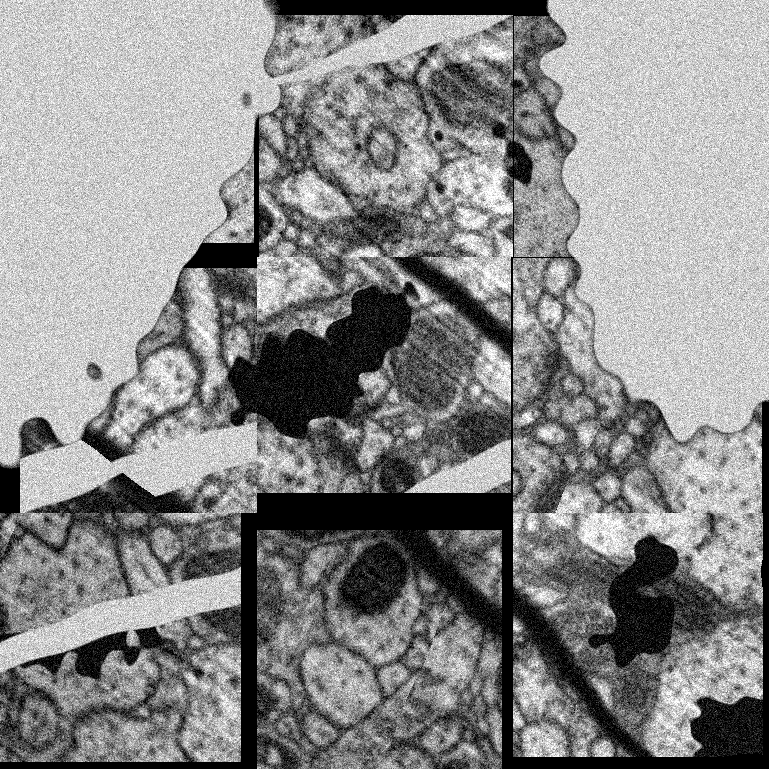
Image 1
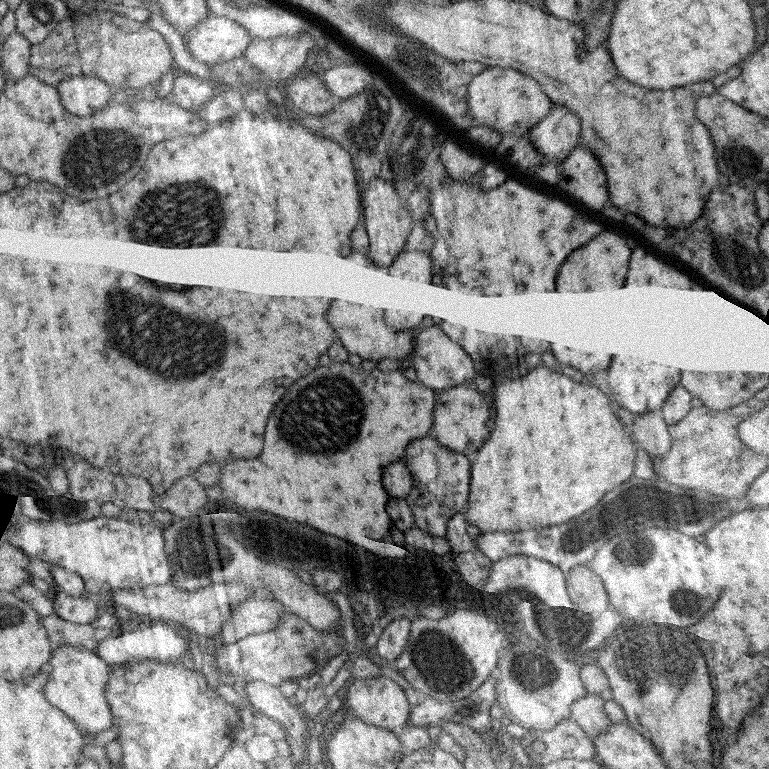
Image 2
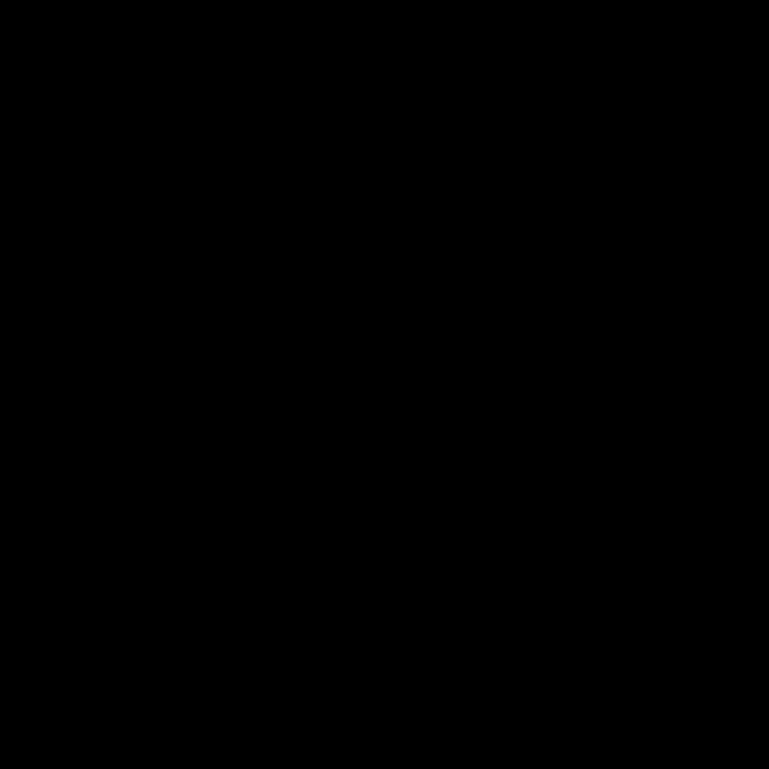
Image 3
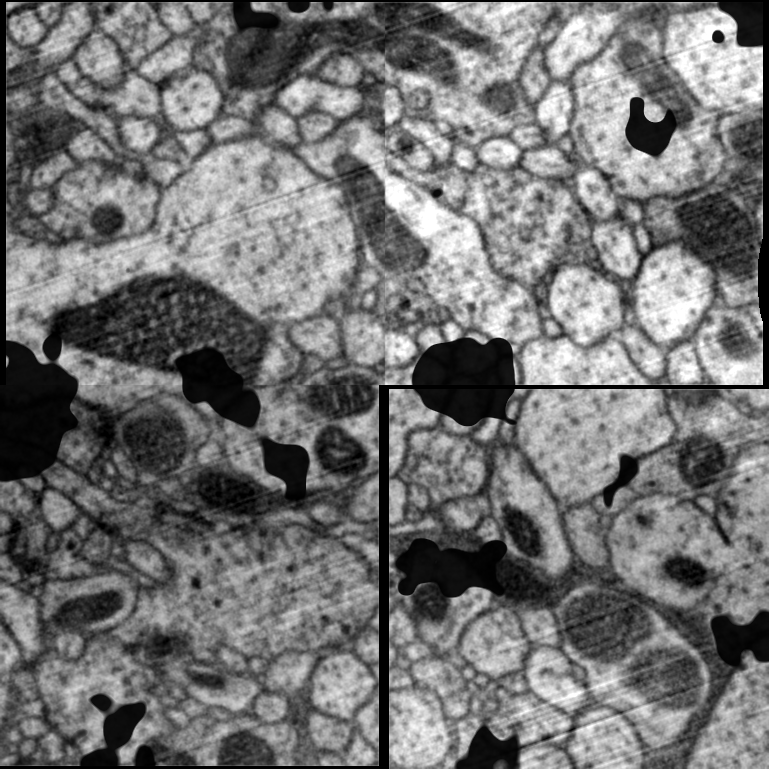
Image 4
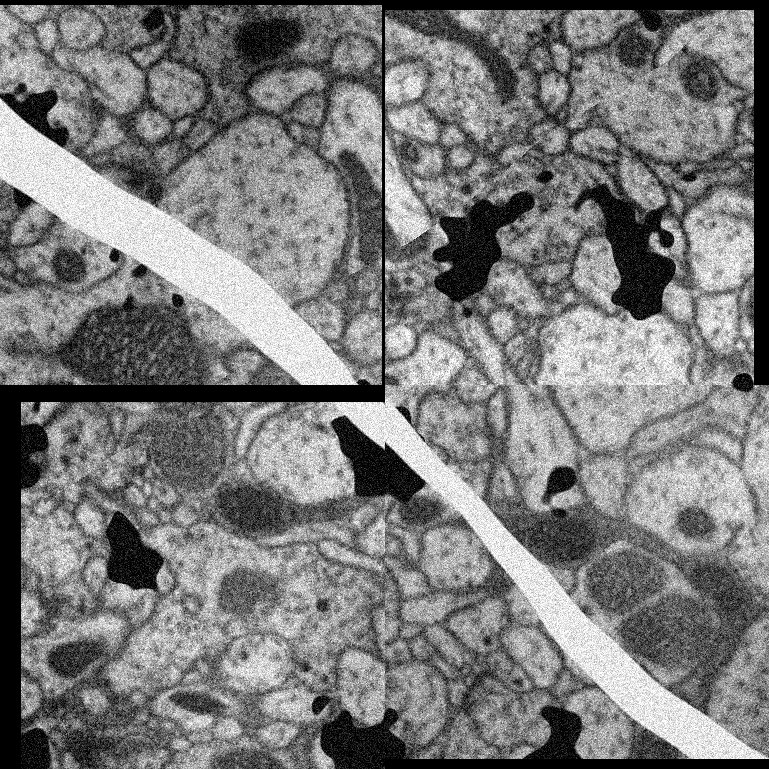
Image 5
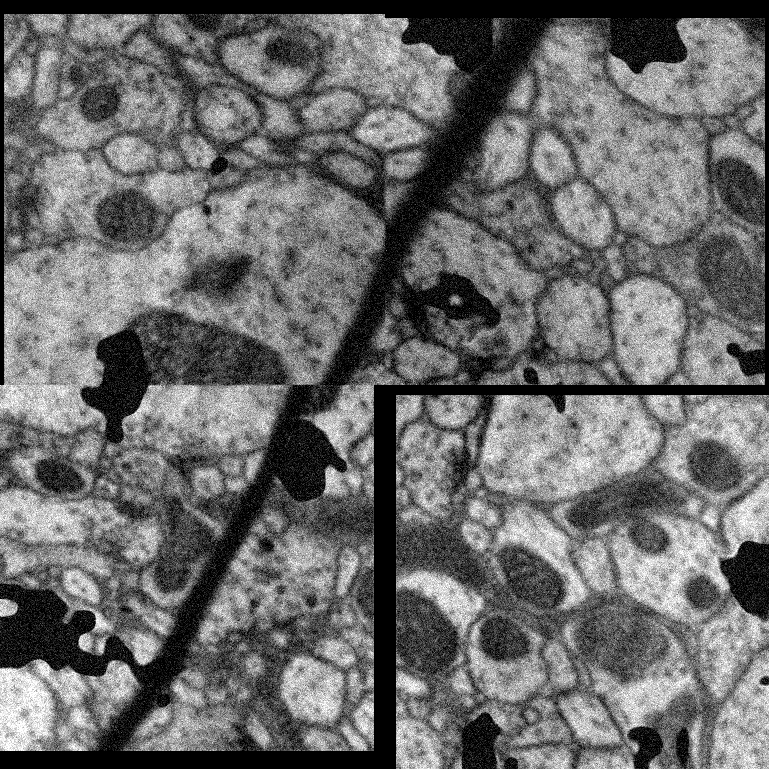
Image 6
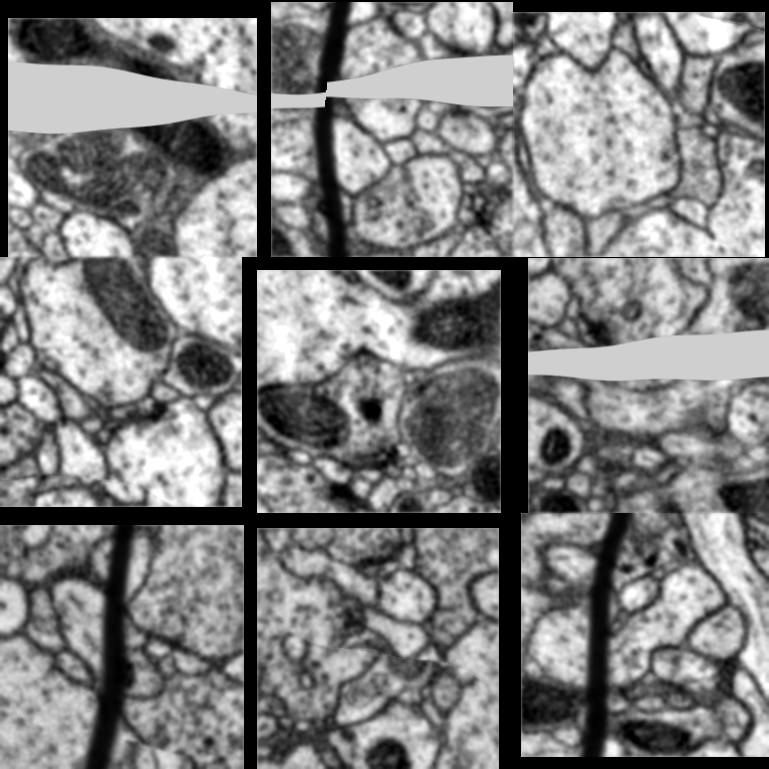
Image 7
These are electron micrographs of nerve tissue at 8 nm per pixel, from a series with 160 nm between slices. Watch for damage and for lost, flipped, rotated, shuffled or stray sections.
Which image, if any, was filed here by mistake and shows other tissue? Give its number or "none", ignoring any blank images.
none

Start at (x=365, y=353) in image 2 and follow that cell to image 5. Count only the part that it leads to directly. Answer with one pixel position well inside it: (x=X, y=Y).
(x=319, y=315)

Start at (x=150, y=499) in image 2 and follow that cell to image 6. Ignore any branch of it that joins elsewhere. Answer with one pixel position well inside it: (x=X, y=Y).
(x=146, y=470)

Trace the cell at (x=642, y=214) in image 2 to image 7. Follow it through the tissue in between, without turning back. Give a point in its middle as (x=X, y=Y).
(x=95, y=325)

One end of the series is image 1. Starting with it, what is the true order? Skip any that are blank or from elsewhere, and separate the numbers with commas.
1, 7, 5, 4, 6, 2

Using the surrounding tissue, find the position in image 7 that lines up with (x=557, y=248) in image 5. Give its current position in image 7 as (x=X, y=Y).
(x=19, y=502)

